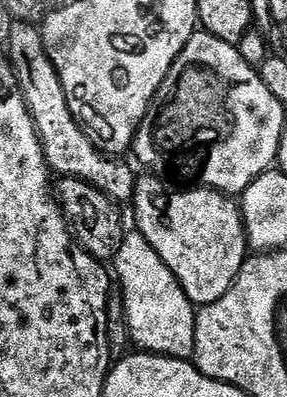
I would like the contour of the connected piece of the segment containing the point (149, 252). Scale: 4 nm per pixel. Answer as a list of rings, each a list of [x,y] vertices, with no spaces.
[[[133,230],[126,235],[123,246],[119,246],[115,265],[125,299],[126,322],[132,343],[137,344],[138,349],[152,352],[154,356],[189,360],[195,346],[197,312],[167,262],[155,254],[145,236]]]

